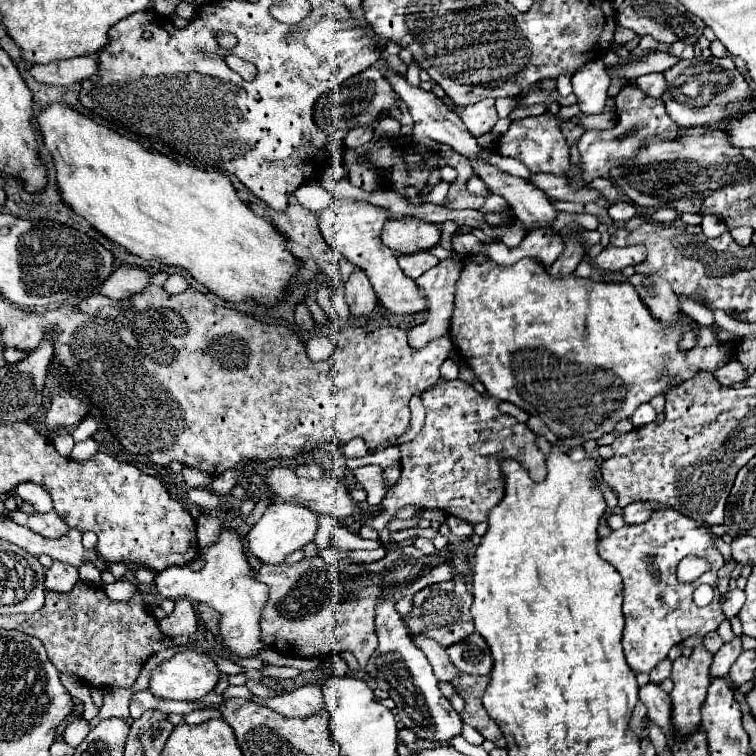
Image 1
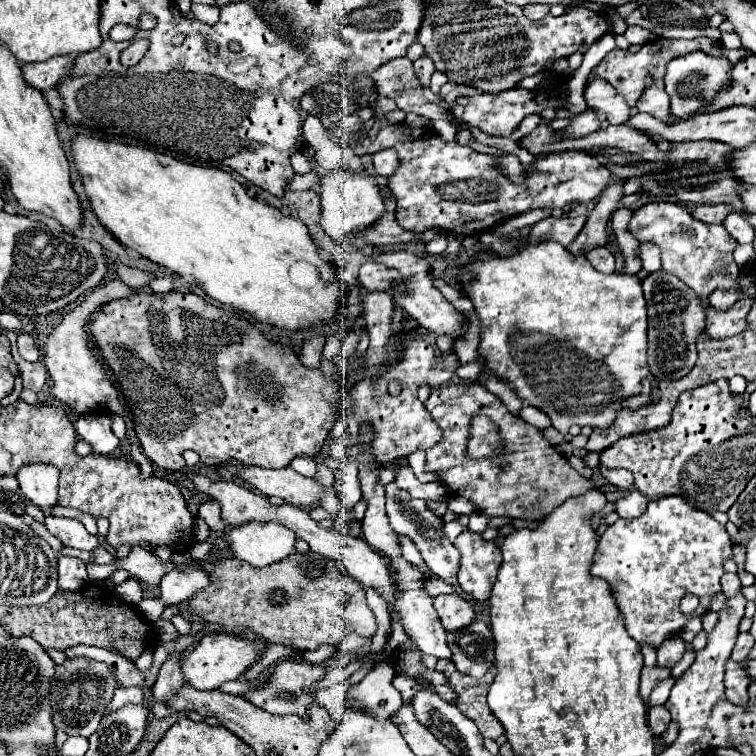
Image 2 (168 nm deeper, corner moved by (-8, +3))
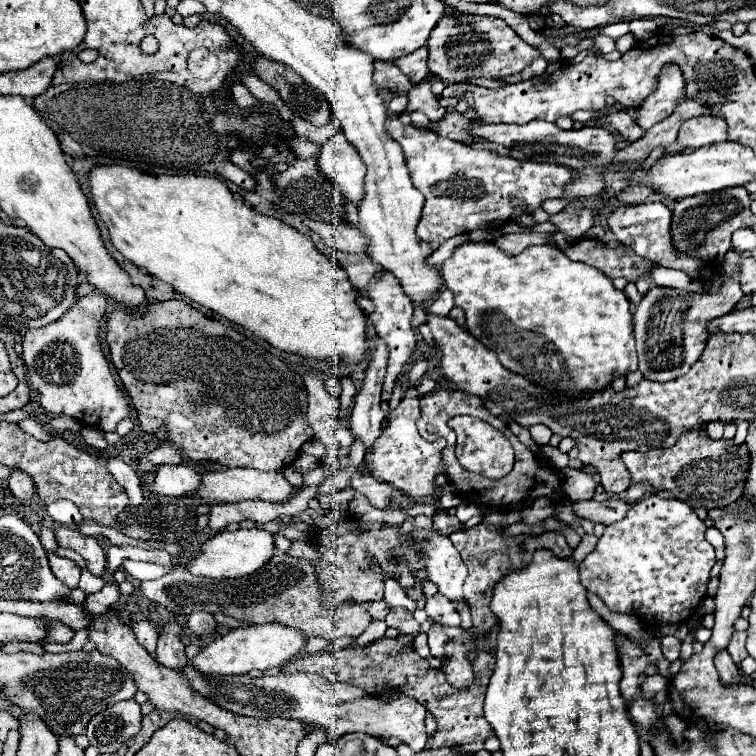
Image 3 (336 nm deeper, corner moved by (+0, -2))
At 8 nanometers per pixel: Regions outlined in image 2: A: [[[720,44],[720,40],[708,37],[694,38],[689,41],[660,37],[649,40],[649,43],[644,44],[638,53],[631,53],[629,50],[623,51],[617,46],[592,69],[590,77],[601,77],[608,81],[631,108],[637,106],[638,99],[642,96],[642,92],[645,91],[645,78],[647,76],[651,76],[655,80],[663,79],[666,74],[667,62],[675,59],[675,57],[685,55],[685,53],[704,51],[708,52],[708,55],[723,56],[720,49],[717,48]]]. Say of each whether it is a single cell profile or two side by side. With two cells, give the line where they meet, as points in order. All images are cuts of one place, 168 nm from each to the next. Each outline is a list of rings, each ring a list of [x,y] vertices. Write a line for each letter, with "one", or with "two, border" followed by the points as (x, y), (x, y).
A: one

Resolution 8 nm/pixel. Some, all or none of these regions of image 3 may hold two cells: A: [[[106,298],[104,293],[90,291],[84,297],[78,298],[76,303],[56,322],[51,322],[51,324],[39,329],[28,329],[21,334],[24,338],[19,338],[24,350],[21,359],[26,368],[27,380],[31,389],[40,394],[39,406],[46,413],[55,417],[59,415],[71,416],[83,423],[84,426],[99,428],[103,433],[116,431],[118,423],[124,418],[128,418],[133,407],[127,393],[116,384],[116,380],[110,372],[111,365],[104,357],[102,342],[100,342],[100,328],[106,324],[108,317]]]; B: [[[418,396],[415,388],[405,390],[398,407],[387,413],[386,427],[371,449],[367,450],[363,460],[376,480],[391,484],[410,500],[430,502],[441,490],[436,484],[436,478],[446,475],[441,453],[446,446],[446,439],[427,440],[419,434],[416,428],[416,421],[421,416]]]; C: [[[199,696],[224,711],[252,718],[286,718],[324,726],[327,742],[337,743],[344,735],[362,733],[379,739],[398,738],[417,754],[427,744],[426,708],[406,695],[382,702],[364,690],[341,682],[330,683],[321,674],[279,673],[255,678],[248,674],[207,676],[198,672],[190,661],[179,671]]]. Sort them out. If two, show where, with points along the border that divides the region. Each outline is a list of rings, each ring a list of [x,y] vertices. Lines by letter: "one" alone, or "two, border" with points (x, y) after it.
A: one
B: one
C: one

